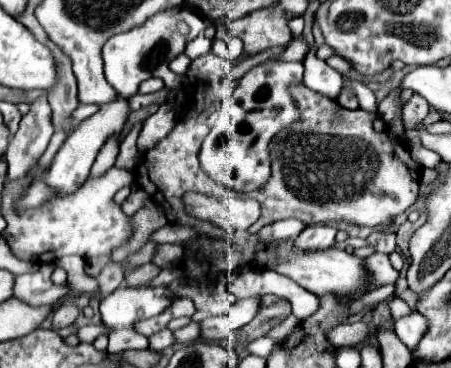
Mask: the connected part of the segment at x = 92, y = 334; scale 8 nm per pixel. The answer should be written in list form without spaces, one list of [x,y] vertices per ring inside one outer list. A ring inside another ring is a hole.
[[[89,324],[77,330],[77,338],[79,342],[93,342],[101,332],[109,332],[107,326],[97,326],[97,324]]]

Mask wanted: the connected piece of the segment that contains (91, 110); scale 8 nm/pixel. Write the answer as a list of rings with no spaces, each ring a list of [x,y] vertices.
[[[79,104],[79,108],[75,110],[75,120],[83,122],[83,120],[87,120],[89,116],[93,116],[99,108],[101,108],[101,106],[95,106],[95,104]]]

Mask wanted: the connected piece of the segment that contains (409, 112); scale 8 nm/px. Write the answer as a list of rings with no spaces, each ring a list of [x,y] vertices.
[[[413,94],[411,100],[405,104],[403,108],[403,122],[405,122],[405,128],[415,128],[417,124],[423,122],[423,118],[427,116],[429,112],[429,104],[423,96],[419,94]]]

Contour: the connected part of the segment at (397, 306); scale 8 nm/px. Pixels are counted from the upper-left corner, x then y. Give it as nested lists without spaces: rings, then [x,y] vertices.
[[[393,294],[391,296],[391,300],[389,300],[389,308],[391,308],[391,316],[397,320],[397,318],[403,318],[403,316],[407,316],[411,311],[411,308],[407,305],[405,300],[401,300],[397,294]]]

